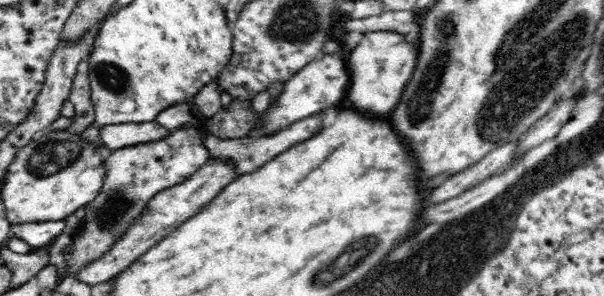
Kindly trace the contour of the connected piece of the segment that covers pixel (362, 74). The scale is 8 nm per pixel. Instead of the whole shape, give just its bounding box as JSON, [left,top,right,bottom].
[345,30,418,115]

